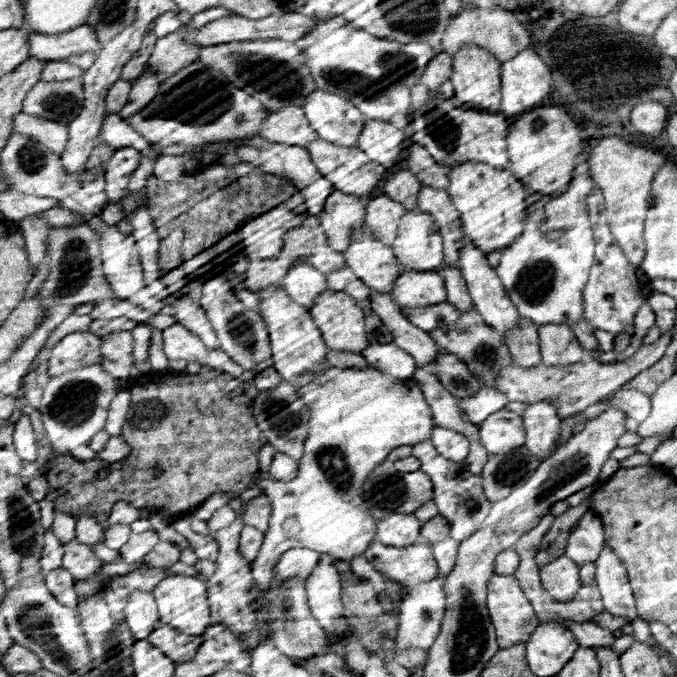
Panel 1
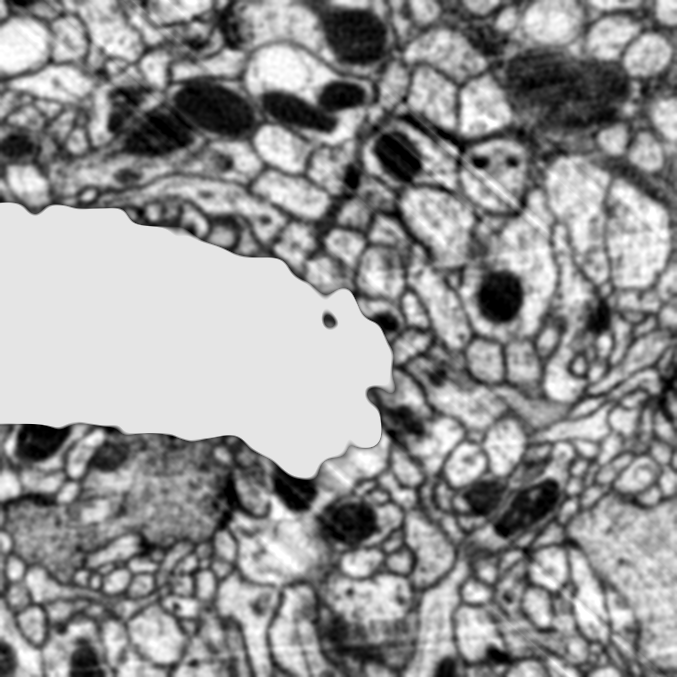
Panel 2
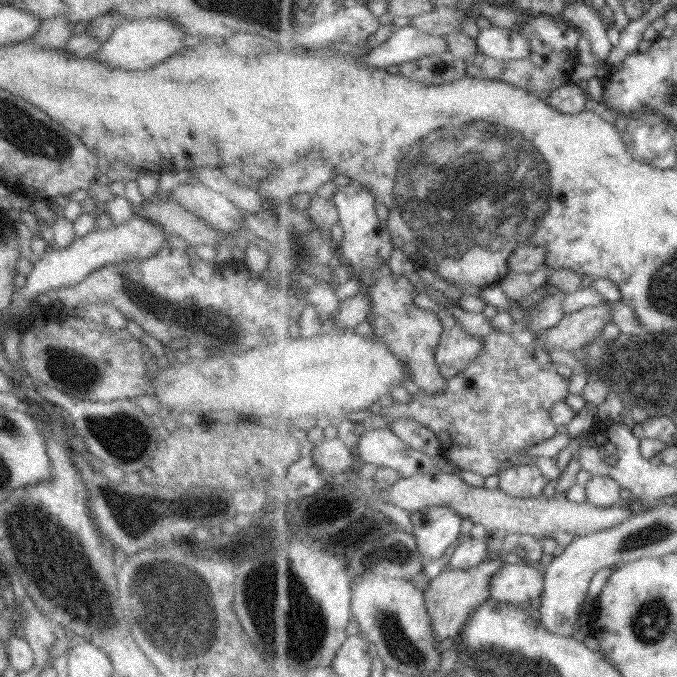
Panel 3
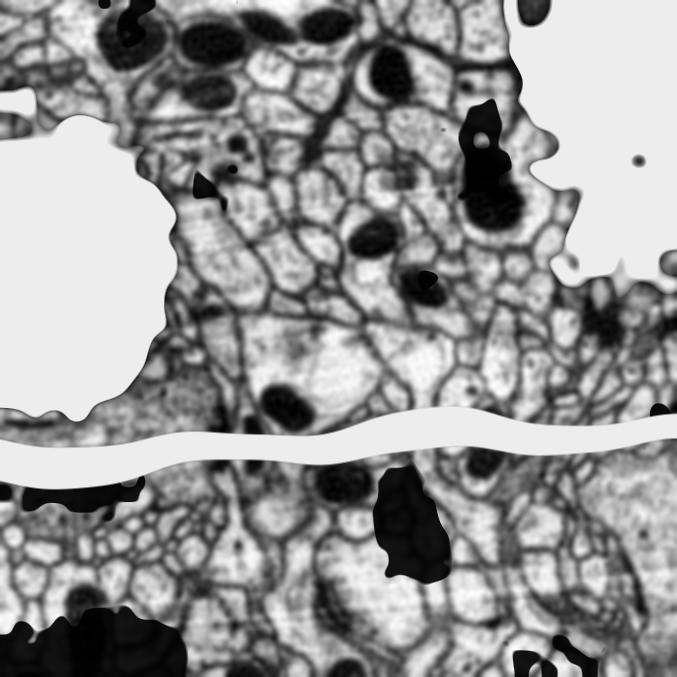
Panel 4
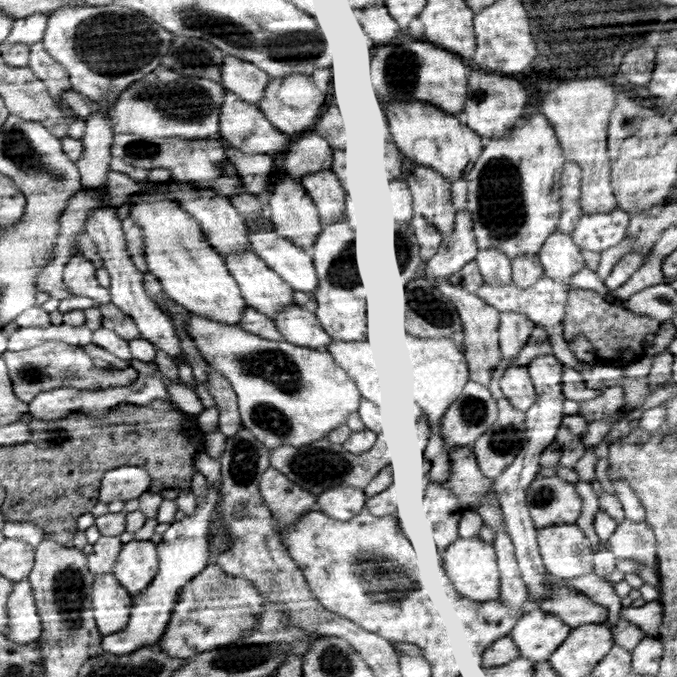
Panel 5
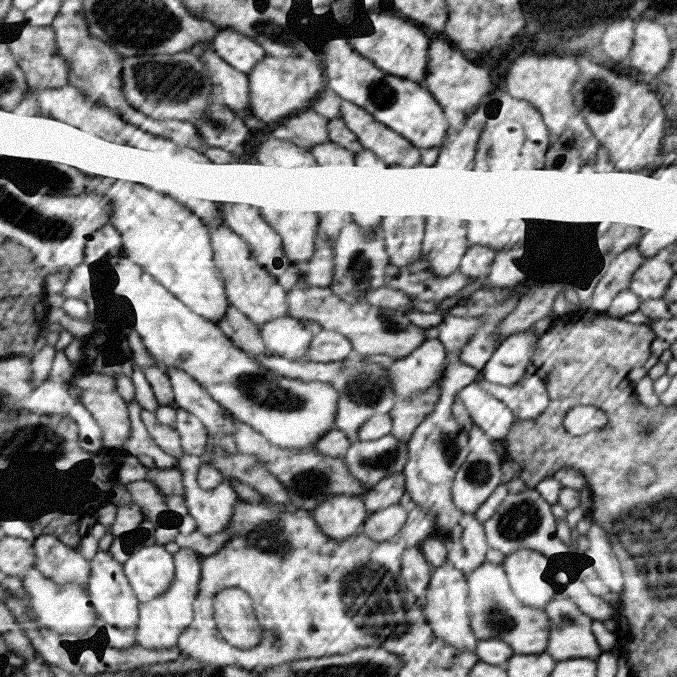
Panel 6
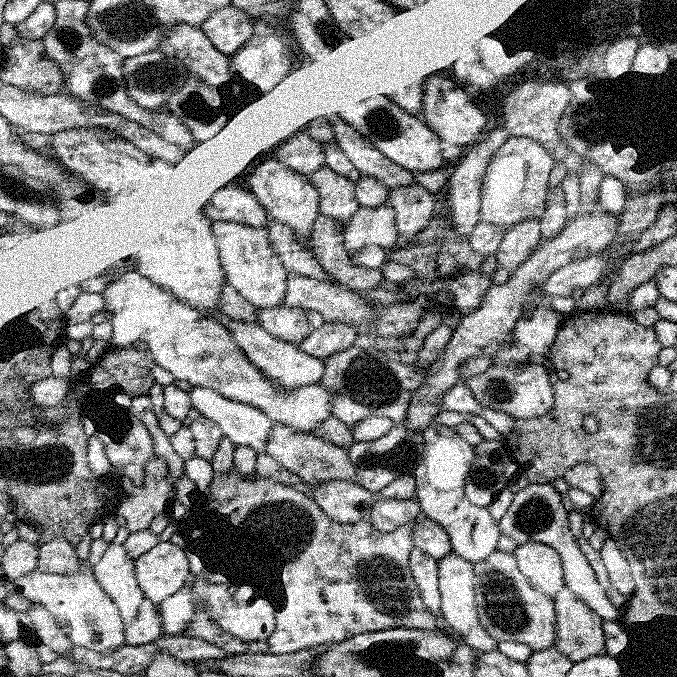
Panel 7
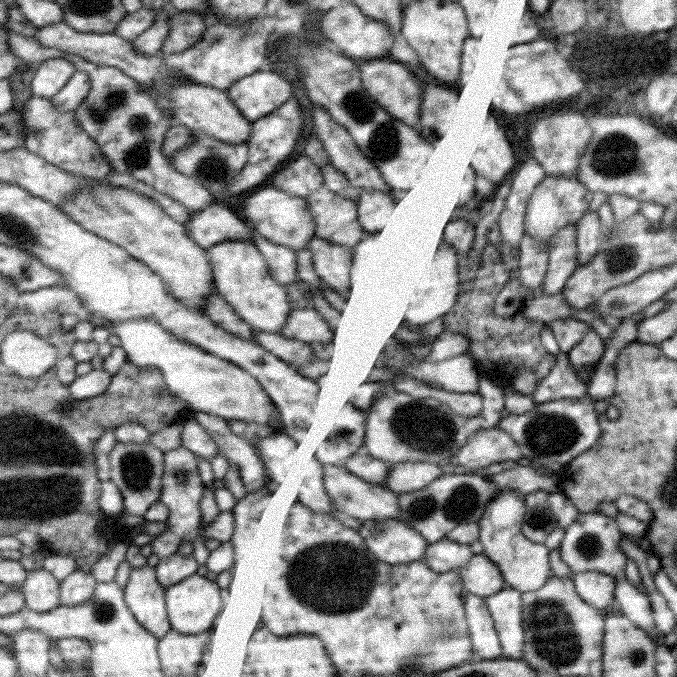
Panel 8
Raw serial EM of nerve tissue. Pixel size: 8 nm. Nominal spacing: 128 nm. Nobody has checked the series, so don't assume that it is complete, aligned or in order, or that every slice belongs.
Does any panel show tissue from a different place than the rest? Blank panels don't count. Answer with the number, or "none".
3

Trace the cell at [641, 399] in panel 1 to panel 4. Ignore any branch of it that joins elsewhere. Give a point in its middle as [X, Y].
[532, 399]

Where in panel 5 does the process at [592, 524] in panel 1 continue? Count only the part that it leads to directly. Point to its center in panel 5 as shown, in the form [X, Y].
[555, 503]

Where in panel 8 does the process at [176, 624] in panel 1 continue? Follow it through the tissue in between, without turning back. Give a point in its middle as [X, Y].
[193, 604]

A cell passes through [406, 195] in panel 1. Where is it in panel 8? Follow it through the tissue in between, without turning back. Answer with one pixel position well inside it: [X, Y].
[301, 178]

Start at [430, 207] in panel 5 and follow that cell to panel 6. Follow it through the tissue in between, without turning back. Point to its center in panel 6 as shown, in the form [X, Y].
[391, 147]

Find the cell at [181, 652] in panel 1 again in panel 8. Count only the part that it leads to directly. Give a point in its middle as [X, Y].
[146, 597]

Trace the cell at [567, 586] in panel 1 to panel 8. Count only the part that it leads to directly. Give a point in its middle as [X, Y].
[597, 589]

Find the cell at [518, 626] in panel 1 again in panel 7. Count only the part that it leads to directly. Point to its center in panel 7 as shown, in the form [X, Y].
[459, 599]

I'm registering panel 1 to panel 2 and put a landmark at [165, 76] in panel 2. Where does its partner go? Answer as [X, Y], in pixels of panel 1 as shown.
[207, 36]

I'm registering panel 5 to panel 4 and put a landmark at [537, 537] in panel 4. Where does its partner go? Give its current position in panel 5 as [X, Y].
[556, 514]

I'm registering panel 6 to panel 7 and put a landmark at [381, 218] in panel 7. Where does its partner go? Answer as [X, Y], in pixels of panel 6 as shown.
[372, 231]

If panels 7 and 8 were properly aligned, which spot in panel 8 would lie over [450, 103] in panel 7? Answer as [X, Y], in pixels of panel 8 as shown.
[489, 137]

